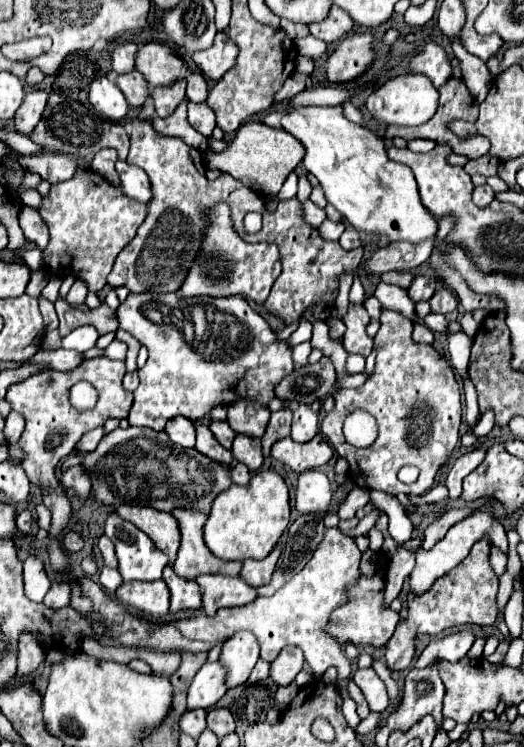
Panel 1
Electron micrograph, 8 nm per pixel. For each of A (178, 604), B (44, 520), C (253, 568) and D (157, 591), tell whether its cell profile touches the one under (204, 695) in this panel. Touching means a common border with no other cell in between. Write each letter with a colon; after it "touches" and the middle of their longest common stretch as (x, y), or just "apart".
A: apart
B: apart
C: apart
D: apart

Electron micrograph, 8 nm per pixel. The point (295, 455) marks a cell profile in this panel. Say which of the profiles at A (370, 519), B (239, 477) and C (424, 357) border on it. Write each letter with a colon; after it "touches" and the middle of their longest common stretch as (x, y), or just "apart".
A: apart
B: apart
C: touches (327, 440)

